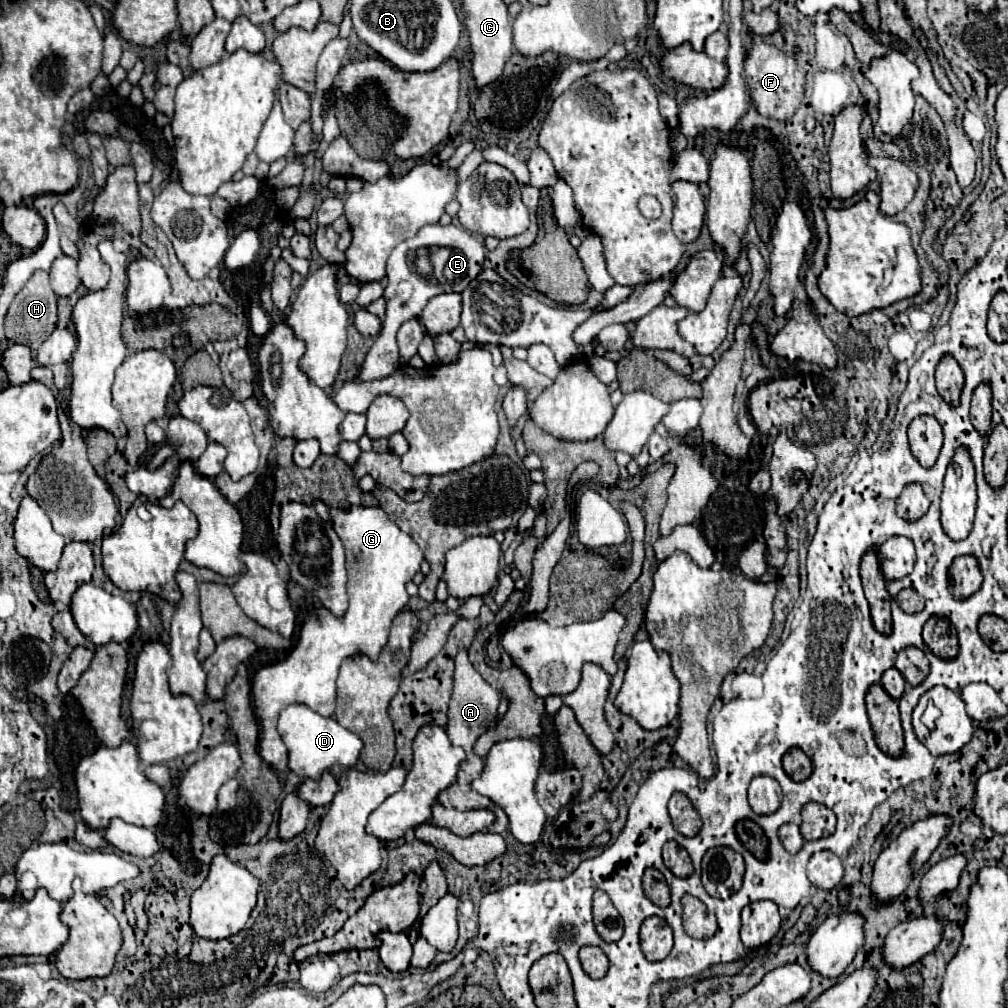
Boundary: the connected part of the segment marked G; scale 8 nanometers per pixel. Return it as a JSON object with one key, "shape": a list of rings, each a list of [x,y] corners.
{"shape":[[[353,507],[351,511],[331,509],[331,517],[347,551],[349,609],[343,619],[337,619],[323,607],[313,611],[303,623],[299,643],[289,657],[277,665],[263,667],[253,679],[253,711],[261,727],[259,753],[275,771],[287,771],[287,747],[277,733],[279,713],[293,703],[301,703],[323,717],[333,715],[335,681],[343,659],[357,653],[369,655],[371,659],[379,655],[387,643],[393,617],[409,603],[405,583],[421,571],[425,559],[413,537],[403,533],[379,507]]]}

